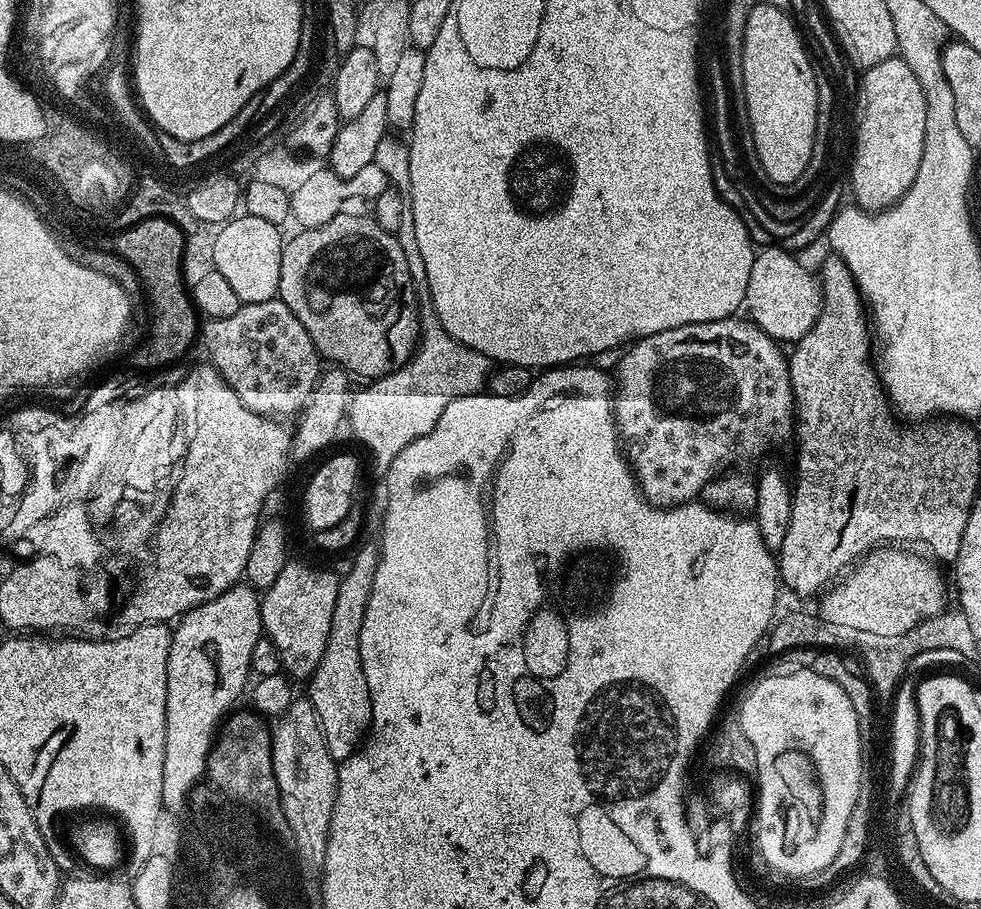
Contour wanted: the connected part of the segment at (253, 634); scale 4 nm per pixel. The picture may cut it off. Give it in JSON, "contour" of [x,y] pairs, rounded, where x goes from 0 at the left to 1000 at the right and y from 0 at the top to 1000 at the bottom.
{"contour":[[[246,640],[234,649],[222,653],[222,658],[185,678],[178,690],[174,692],[175,705],[169,737],[169,794],[167,795],[169,812],[165,834],[165,889],[168,894],[189,892],[200,867],[199,862],[209,857],[212,829],[216,824],[217,815],[221,812],[222,798],[238,782],[236,773],[248,761],[250,765],[257,733],[255,719],[259,719],[259,706],[267,702],[265,662],[266,657],[262,648]]]}

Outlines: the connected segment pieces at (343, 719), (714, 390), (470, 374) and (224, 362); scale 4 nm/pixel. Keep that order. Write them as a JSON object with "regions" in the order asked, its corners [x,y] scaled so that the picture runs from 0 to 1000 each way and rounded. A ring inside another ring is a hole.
{"regions":[[[[382,597],[369,598],[355,630],[347,634],[345,659],[340,661],[340,680],[336,680],[336,702],[332,702],[328,728],[324,728],[312,761],[320,781],[324,781],[328,807],[332,812],[332,825],[336,825],[345,838],[357,835],[365,826],[379,794],[379,769],[373,755],[373,741],[369,737],[367,707],[369,680],[373,680],[373,667],[381,649],[385,603]]],[[[758,350],[754,351],[712,354],[656,370],[637,386],[634,398],[626,406],[624,454],[628,461],[628,479],[634,490],[640,512],[644,515],[644,521],[648,525],[652,545],[664,552],[668,559],[686,559],[689,554],[708,551],[713,547],[714,540],[739,517],[745,516],[747,513],[758,513],[761,506],[773,505],[786,488],[795,488],[798,484],[806,485],[808,483],[811,443],[805,425],[803,392],[801,387],[798,387],[800,384],[782,370],[771,356]]],[[[428,348],[428,377],[423,389],[406,407],[372,421],[368,431],[360,430],[354,470],[359,470],[360,477],[379,496],[379,506],[387,517],[394,517],[418,486],[442,473],[442,464],[451,460],[451,451],[463,438],[492,432],[503,404],[503,397],[487,385],[467,377],[459,367],[446,365],[440,348]]],[[[284,328],[280,330],[272,330],[271,332],[259,332],[258,334],[246,333],[245,340],[234,345],[234,350],[222,350],[221,352],[212,352],[206,361],[206,378],[208,374],[208,383],[212,386],[211,395],[217,405],[224,408],[224,415],[228,417],[239,429],[239,433],[243,433],[243,438],[249,443],[249,448],[256,451],[264,458],[274,460],[290,460],[285,458],[301,459],[312,447],[312,442],[316,438],[316,433],[320,429],[322,418],[328,408],[328,393],[326,386],[320,381],[320,376],[316,372],[316,367],[312,365],[312,359],[308,359],[308,354],[304,354],[304,350],[300,350],[300,345],[296,341],[296,337],[292,337]]]]}

